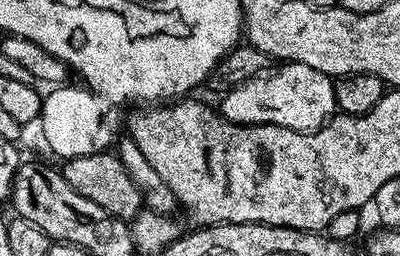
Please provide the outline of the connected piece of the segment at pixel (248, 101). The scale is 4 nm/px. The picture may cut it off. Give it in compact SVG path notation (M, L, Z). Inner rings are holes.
M284 62L270 73L237 85L222 99L221 114L231 123L277 125L294 131L315 131L337 111L332 76L300 63Z

